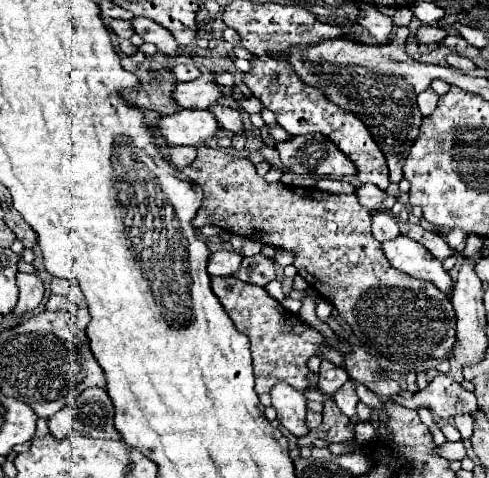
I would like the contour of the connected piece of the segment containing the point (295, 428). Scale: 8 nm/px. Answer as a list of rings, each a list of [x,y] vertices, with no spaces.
[[[278,382],[270,390],[270,396],[272,396],[272,406],[278,410],[278,420],[282,426],[294,436],[308,434],[308,428],[304,424],[306,418],[304,392],[292,390],[292,386],[288,386],[286,382]]]

